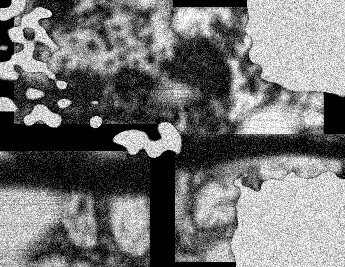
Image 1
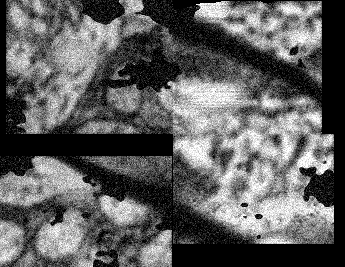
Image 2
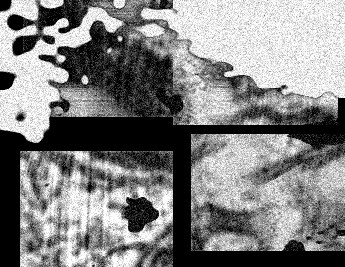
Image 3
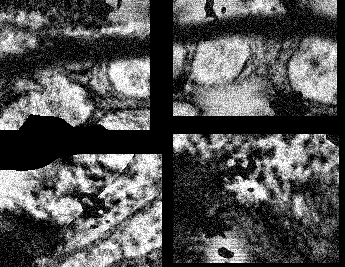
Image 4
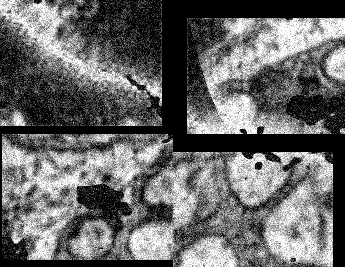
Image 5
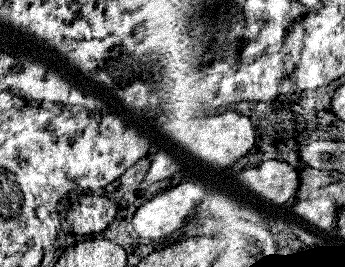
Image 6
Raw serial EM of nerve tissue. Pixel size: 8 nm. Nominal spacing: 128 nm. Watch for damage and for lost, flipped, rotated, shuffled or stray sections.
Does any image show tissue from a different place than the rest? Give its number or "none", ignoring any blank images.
none

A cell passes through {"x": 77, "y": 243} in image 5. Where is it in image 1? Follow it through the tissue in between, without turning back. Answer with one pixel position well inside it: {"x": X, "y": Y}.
{"x": 78, "y": 216}

